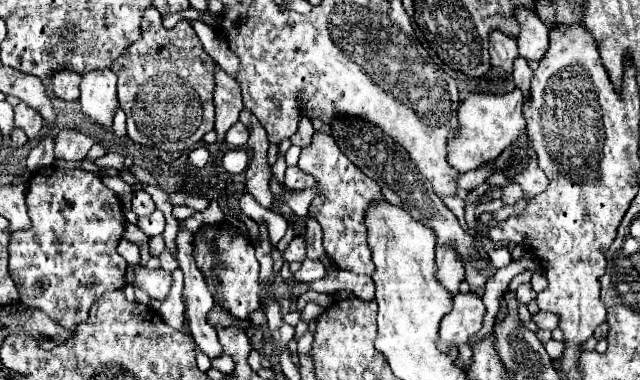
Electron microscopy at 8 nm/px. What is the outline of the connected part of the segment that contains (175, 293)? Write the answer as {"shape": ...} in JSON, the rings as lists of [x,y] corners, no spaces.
{"shape":[[[178,267],[172,273],[173,282],[170,288],[169,296],[162,302],[158,314],[171,328],[180,330],[184,334],[190,336],[190,330],[186,326],[185,319],[185,304],[182,296],[184,288],[184,276],[181,269]]]}

